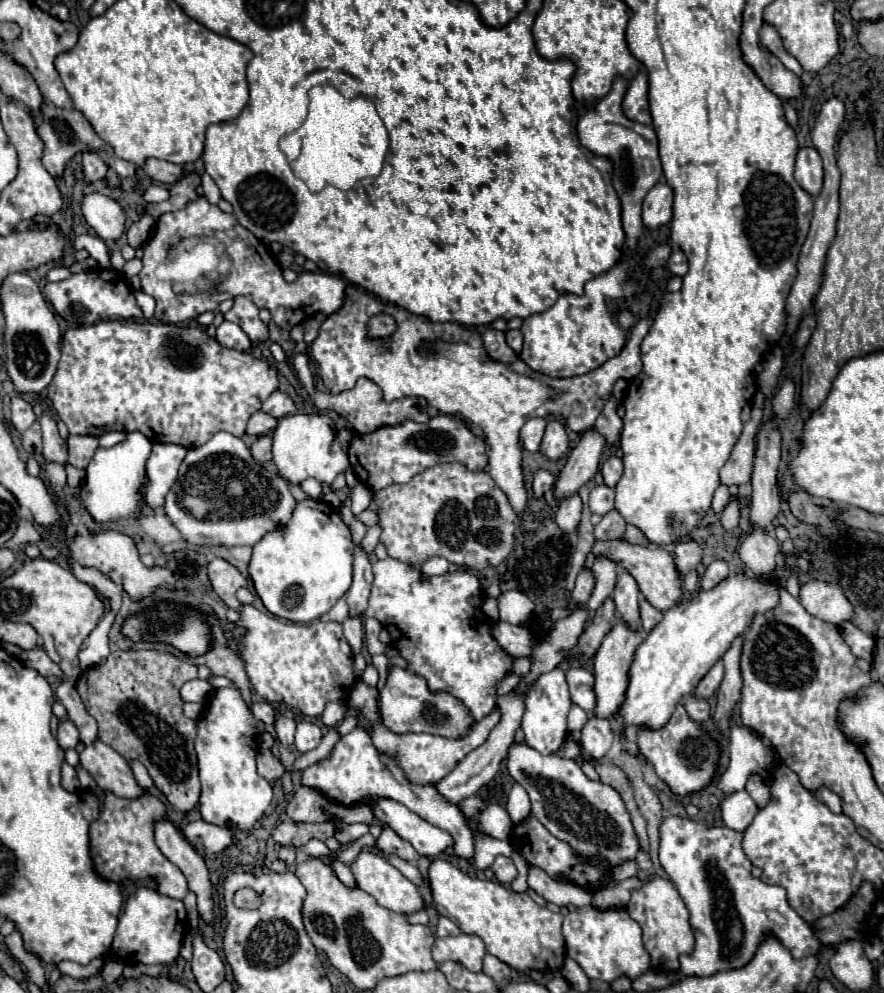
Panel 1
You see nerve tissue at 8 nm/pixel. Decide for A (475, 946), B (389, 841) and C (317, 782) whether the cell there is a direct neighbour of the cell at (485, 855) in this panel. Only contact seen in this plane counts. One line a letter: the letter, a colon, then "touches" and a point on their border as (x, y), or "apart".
A: apart
B: apart
C: touches (473, 845)

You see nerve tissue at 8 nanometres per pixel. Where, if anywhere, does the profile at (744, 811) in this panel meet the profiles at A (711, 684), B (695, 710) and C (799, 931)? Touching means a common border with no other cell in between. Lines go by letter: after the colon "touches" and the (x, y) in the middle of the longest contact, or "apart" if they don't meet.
A: apart
B: apart
C: touches (733, 829)

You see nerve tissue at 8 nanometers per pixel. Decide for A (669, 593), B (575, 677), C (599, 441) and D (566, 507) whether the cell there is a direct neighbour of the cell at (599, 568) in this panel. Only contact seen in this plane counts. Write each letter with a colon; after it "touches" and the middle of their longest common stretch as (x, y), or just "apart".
A: touches (613, 558)
B: apart
C: apart
D: apart

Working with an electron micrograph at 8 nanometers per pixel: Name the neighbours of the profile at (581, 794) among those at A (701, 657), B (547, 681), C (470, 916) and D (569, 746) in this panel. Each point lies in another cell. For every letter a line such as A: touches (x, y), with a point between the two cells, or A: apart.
A: apart
B: touches (538, 751)
C: apart
D: touches (563, 757)

